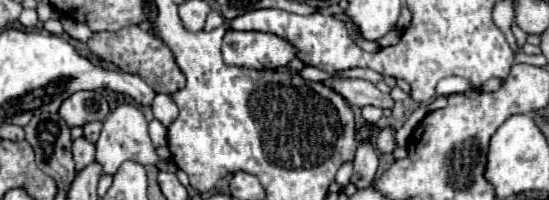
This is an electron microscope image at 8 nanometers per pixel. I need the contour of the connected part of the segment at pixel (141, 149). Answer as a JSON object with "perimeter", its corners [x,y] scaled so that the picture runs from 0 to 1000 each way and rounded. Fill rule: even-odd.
{"perimeter":[[[219,520],[211,550],[204,550],[197,570],[197,590],[189,600],[189,640],[186,640],[186,670],[179,690],[179,750],[175,750],[175,800],[186,820],[189,840],[189,870],[208,870],[222,810],[230,800],[244,800],[244,810],[255,810],[262,830],[282,825],[291,855],[306,855],[319,865],[324,835],[306,800],[291,800],[284,760],[281,760],[281,730],[273,710],[273,680],[270,680],[270,600],[262,590],[262,570],[240,530],[240,520]]]}

